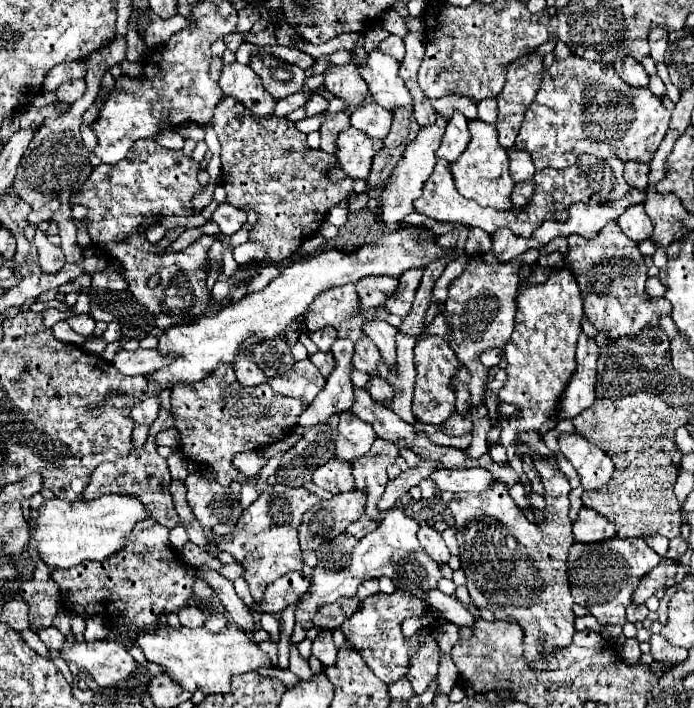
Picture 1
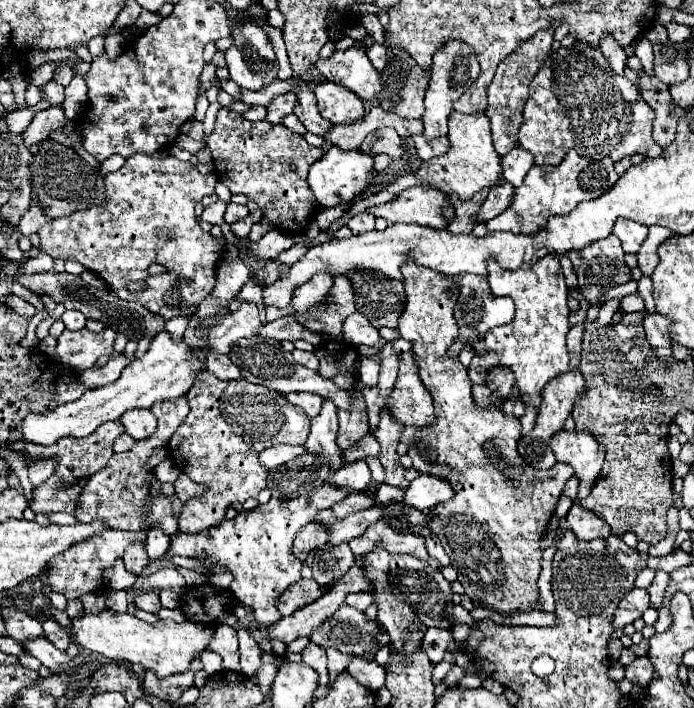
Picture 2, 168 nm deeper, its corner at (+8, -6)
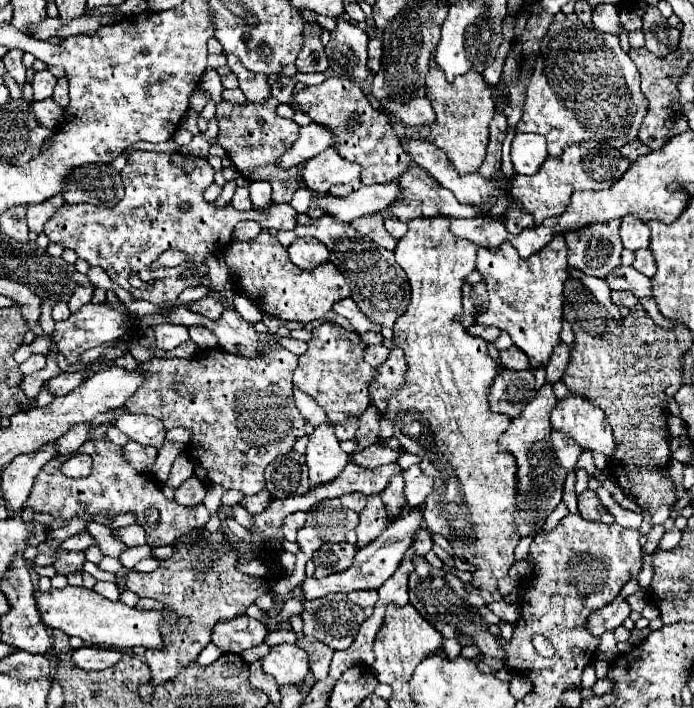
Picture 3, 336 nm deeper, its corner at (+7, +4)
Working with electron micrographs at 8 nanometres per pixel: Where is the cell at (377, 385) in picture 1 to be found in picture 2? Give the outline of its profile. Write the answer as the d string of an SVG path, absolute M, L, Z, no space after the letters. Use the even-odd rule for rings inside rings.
M363 357L359 363L359 381L367 387L373 387L377 383L377 373L379 373L379 363L375 363L369 357Z

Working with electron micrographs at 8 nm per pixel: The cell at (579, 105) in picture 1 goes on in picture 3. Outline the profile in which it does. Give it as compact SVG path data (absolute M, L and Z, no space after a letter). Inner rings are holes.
M566 19L564 23L552 23L544 41L540 43L540 53L536 57L536 67L526 91L524 115L518 123L522 133L540 133L548 141L548 155L562 155L562 149L572 143L586 139L610 141L614 147L622 147L638 139L638 131L644 123L648 111L648 101L640 91L640 73L632 59L620 49L618 37L598 31L592 23L580 19Z

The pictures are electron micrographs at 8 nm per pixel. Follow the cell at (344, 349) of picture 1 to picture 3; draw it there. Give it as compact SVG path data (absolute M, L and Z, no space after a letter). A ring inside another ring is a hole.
M318 425L306 449L306 463L310 469L310 485L322 485L338 477L338 473L348 465L348 453L342 451L340 441L334 435L334 425Z

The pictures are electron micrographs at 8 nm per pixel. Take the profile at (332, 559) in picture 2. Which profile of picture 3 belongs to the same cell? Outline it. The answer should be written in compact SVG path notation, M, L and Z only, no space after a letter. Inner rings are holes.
M326 543L314 553L312 561L316 565L316 577L324 577L336 571L344 571L352 565L352 559L356 555L356 547L352 543Z

